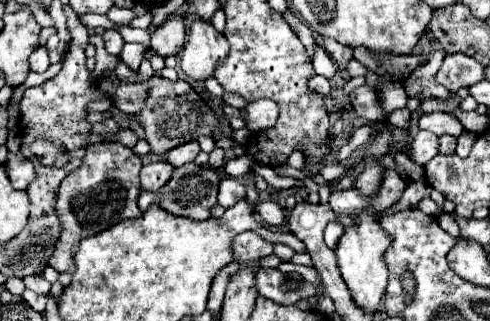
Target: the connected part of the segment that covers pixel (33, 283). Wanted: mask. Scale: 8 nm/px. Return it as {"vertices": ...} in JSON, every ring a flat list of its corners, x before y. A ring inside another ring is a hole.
{"vertices":[[28,275,28,277,24,277,24,285,28,289,32,289,34,293,38,293,38,295,46,295,50,291,50,283,42,275]]}

